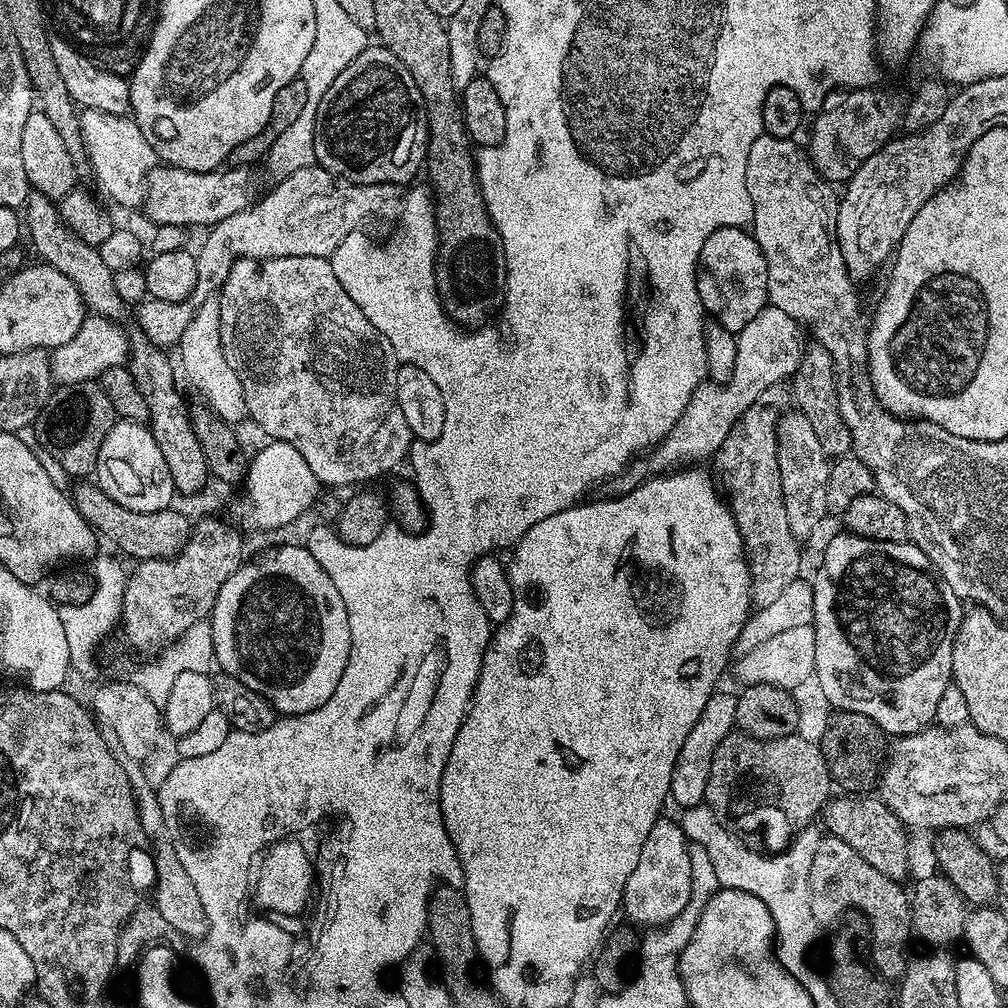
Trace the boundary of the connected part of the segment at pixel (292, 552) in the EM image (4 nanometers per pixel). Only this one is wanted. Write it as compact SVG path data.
M280 544L277 548L268 548L265 552L260 552L256 557L245 559L241 563L238 571L233 574L218 590L218 598L214 602L210 613L210 623L212 626L212 637L214 638L214 654L216 655L215 663L219 671L230 674L242 682L250 690L254 690L262 698L266 698L268 705L280 716L297 716L306 714L310 710L318 710L322 702L330 702L330 694L334 694L338 682L342 679L342 670L346 670L346 662L350 658L350 618L346 618L346 606L342 606L342 598L330 582L330 574L318 566L318 561L314 559L314 554L310 554L307 546L300 548L296 544Z

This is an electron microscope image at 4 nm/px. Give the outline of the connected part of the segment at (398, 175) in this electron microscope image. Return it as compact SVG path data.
M369 46L364 48L362 54L358 54L358 58L354 58L354 62L350 62L350 66L346 66L346 70L342 70L342 74L338 74L338 78L334 78L333 84L330 85L330 90L326 90L326 94L318 106L316 121L314 122L314 154L316 155L316 164L326 169L327 172L332 173L333 176L339 178L341 181L349 184L394 184L404 186L412 182L407 182L407 180L414 179L416 171L419 168L421 171L422 165L426 160L427 150L428 115L424 109L422 94L418 90L414 78L410 78L410 70L406 70L404 63L389 48L383 46Z

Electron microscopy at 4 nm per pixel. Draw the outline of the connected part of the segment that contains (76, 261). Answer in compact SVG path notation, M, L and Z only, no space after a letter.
M35 190L29 191L27 212L26 232L27 235L28 232L32 235L32 244L40 255L37 257L43 263L54 266L54 270L62 270L62 274L66 274L66 278L70 278L70 282L78 286L78 294L91 315L105 316L113 322L119 321L119 316L126 312L126 305L122 298L118 298L118 290L114 290L114 272L110 270L110 266L106 266L106 262L102 262L99 247L82 242L82 238L73 234L64 225L59 207L46 194Z

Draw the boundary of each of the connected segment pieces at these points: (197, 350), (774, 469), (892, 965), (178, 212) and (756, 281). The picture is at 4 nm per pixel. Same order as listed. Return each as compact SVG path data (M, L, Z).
M213 298L196 305L196 313L194 318L190 318L190 326L182 330L182 338L178 345L180 364L184 367L189 382L205 396L203 399L212 413L227 424L236 426L239 425L240 419L248 416L248 407L242 394L242 382L226 362L226 354L222 354L221 330L222 310L219 299Z
M775 384L770 386L770 390L762 390L762 394L758 394L758 398L754 398L754 402L750 402L748 409L736 419L736 424L730 430L730 434L726 434L726 442L722 442L722 446L717 450L714 457L714 463L716 463L715 479L718 481L719 487L727 499L728 509L732 511L732 517L738 526L740 537L744 543L744 557L748 560L748 572L752 575L752 603L756 608L770 606L770 602L774 602L774 598L778 598L778 594L782 594L782 590L786 590L786 586L790 586L790 582L794 582L801 575L800 548L802 548L802 544L790 530L790 522L786 518L786 502L782 494L782 478L778 474L778 454L776 453L776 423L780 420L786 408L786 405L784 405L784 392L786 396L784 384Z
M831 834L821 835L818 846L814 850L814 858L810 862L810 910L814 910L814 918L822 926L832 924L847 908L857 908L868 919L868 932L872 935L872 956L870 963L885 980L896 982L904 975L906 959L904 960L904 943L910 940L912 931L912 909L907 891L900 889L897 881L886 878L886 874L878 874L866 858L862 858L846 842Z
M157 166L150 170L144 186L143 211L148 211L148 216L156 226L171 226L184 228L188 224L204 224L211 226L222 222L222 218L230 218L230 214L238 214L238 210L248 207L252 196L252 176L248 168L229 167L228 172L217 170L214 172L191 172L171 166Z
M719 228L706 238L696 263L696 293L705 313L715 323L733 334L740 333L768 304L768 279L766 258L752 237L744 228Z

